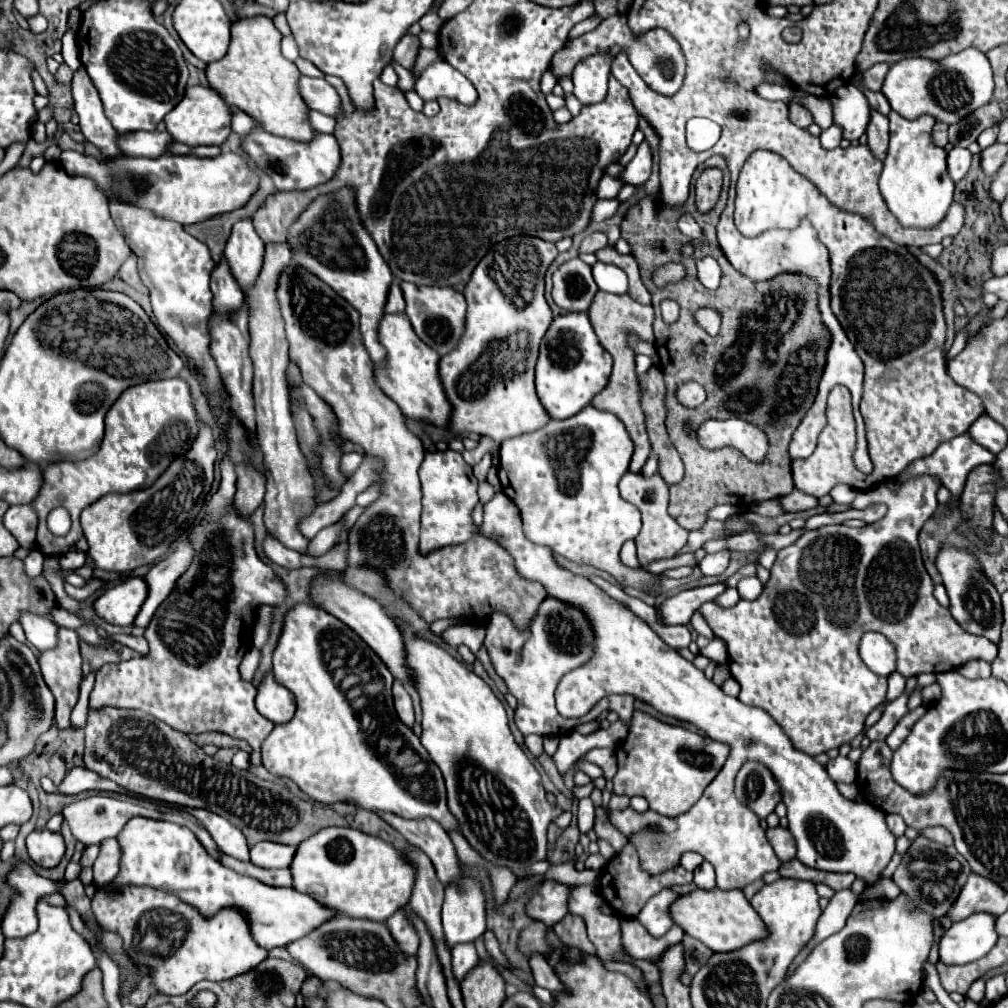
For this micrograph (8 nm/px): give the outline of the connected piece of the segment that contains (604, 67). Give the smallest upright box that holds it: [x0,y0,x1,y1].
[572,50,614,106]

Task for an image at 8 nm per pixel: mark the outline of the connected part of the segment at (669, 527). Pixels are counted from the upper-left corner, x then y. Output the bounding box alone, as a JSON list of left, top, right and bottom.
[620,472,688,564]

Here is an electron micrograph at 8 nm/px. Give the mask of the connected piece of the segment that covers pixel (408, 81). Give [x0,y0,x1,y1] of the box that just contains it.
[391,61,416,92]

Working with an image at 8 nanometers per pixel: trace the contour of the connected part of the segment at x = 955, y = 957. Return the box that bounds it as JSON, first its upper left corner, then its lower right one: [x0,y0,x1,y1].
[938,914,998,966]

